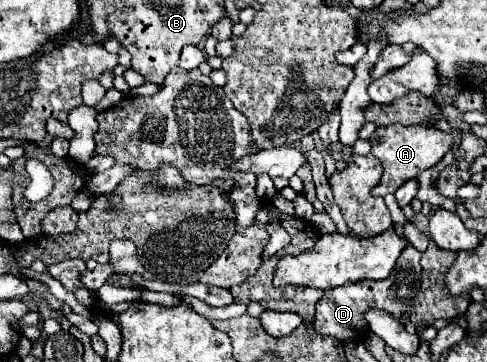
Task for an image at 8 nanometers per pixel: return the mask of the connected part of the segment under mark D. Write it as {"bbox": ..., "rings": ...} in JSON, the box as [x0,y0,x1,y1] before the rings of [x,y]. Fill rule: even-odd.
{"bbox":[316,243,422,341],"rings":[[[406,243],[394,269],[390,271],[390,277],[380,279],[380,281],[366,279],[360,283],[326,289],[322,299],[316,305],[316,331],[322,335],[336,337],[338,341],[348,341],[348,339],[362,341],[370,331],[366,325],[366,319],[364,319],[364,313],[366,313],[366,309],[370,309],[370,305],[374,305],[378,309],[386,309],[388,313],[394,313],[394,317],[398,317],[404,323],[404,315],[410,313],[414,297],[420,289],[420,271],[422,271],[420,255],[422,253],[412,243]]]}

